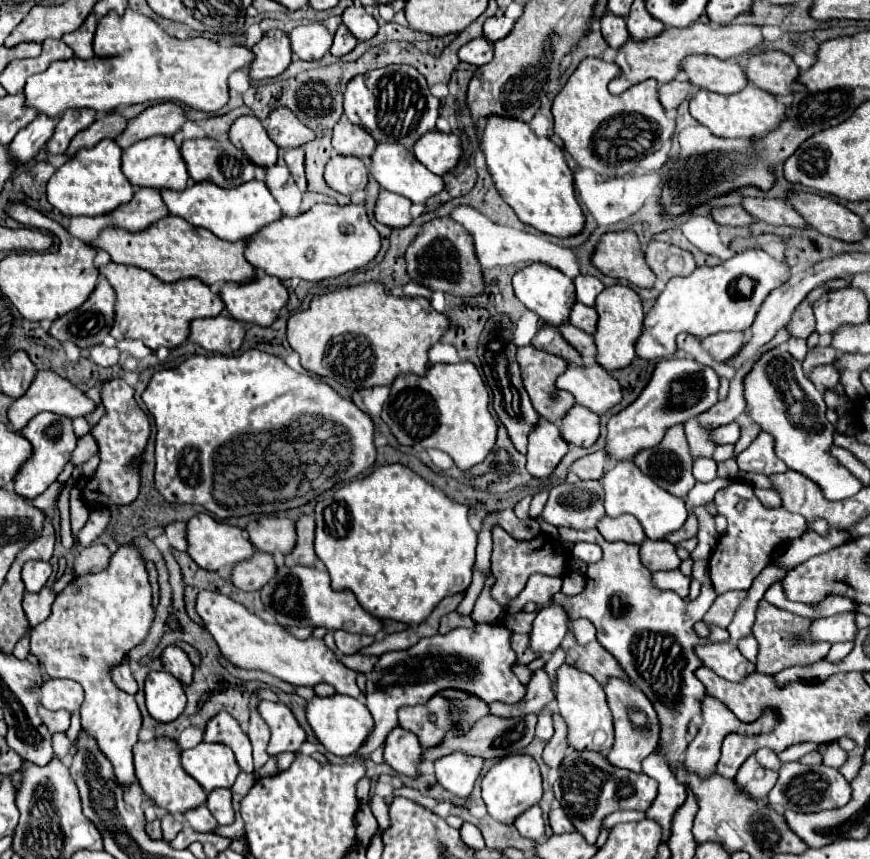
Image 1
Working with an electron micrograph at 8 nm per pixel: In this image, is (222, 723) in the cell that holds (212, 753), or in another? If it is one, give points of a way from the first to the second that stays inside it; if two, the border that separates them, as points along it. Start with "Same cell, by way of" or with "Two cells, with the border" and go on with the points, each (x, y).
Two cells, with the border (203, 741), (208, 743), (225, 744), (225, 746), (229, 746), (229, 748), (231, 748), (231, 750), (234, 752), (237, 764), (240, 766), (240, 771)

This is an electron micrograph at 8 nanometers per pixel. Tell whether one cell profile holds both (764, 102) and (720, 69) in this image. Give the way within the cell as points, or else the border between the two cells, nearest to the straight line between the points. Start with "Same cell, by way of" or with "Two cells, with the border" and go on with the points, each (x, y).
Two cells, with the border (700, 89), (705, 89), (711, 92), (718, 92), (719, 94), (729, 95), (740, 92), (741, 90), (743, 90), (745, 86), (748, 86), (750, 83)

